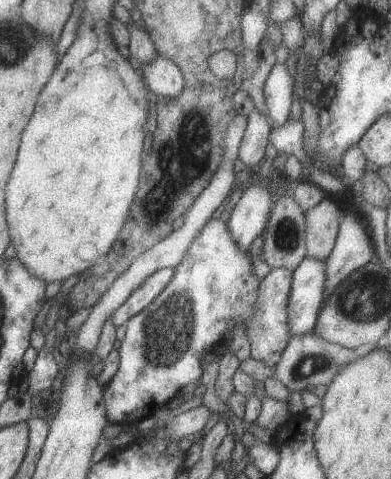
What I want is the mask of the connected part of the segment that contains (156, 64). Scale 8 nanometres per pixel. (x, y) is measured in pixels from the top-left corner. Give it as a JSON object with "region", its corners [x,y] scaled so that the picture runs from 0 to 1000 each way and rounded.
{"region":[[[402,111],[386,129],[361,140],[373,177],[407,203],[455,203],[473,184],[468,152],[437,121]]]}

